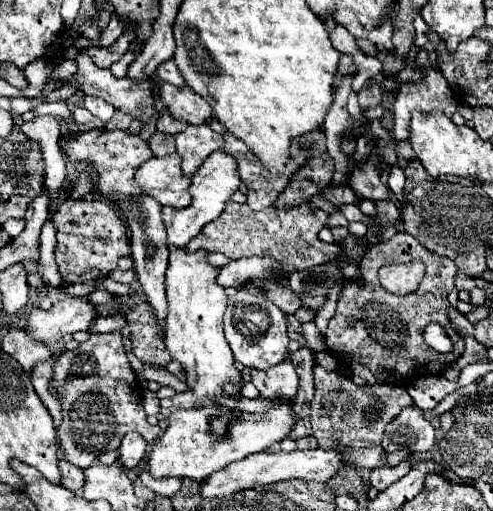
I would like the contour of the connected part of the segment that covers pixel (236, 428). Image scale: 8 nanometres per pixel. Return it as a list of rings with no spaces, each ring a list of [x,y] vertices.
[[[282,404],[278,408],[270,408],[264,412],[238,412],[228,428],[224,438],[212,438],[210,420],[220,414],[222,408],[192,408],[192,410],[174,410],[168,418],[166,434],[154,444],[152,454],[148,458],[150,474],[154,478],[176,476],[176,478],[192,478],[206,480],[210,474],[222,470],[224,466],[242,460],[250,454],[268,450],[274,442],[282,442],[298,422],[296,412],[290,404]]]

